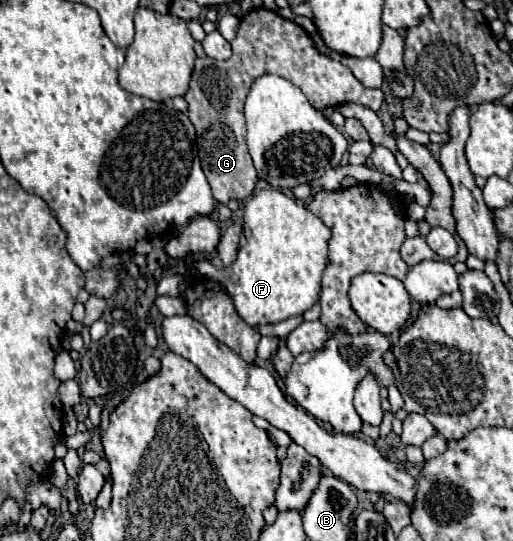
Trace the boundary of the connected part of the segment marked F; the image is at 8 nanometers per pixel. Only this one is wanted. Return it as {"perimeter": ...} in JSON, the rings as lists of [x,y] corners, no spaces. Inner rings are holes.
{"perimeter":[[[262,190],[244,204],[244,232],[246,246],[240,248],[234,264],[222,270],[222,274],[236,276],[222,278],[222,284],[232,296],[242,320],[250,326],[260,326],[302,316],[318,302],[332,230],[302,202],[278,190]]]}

